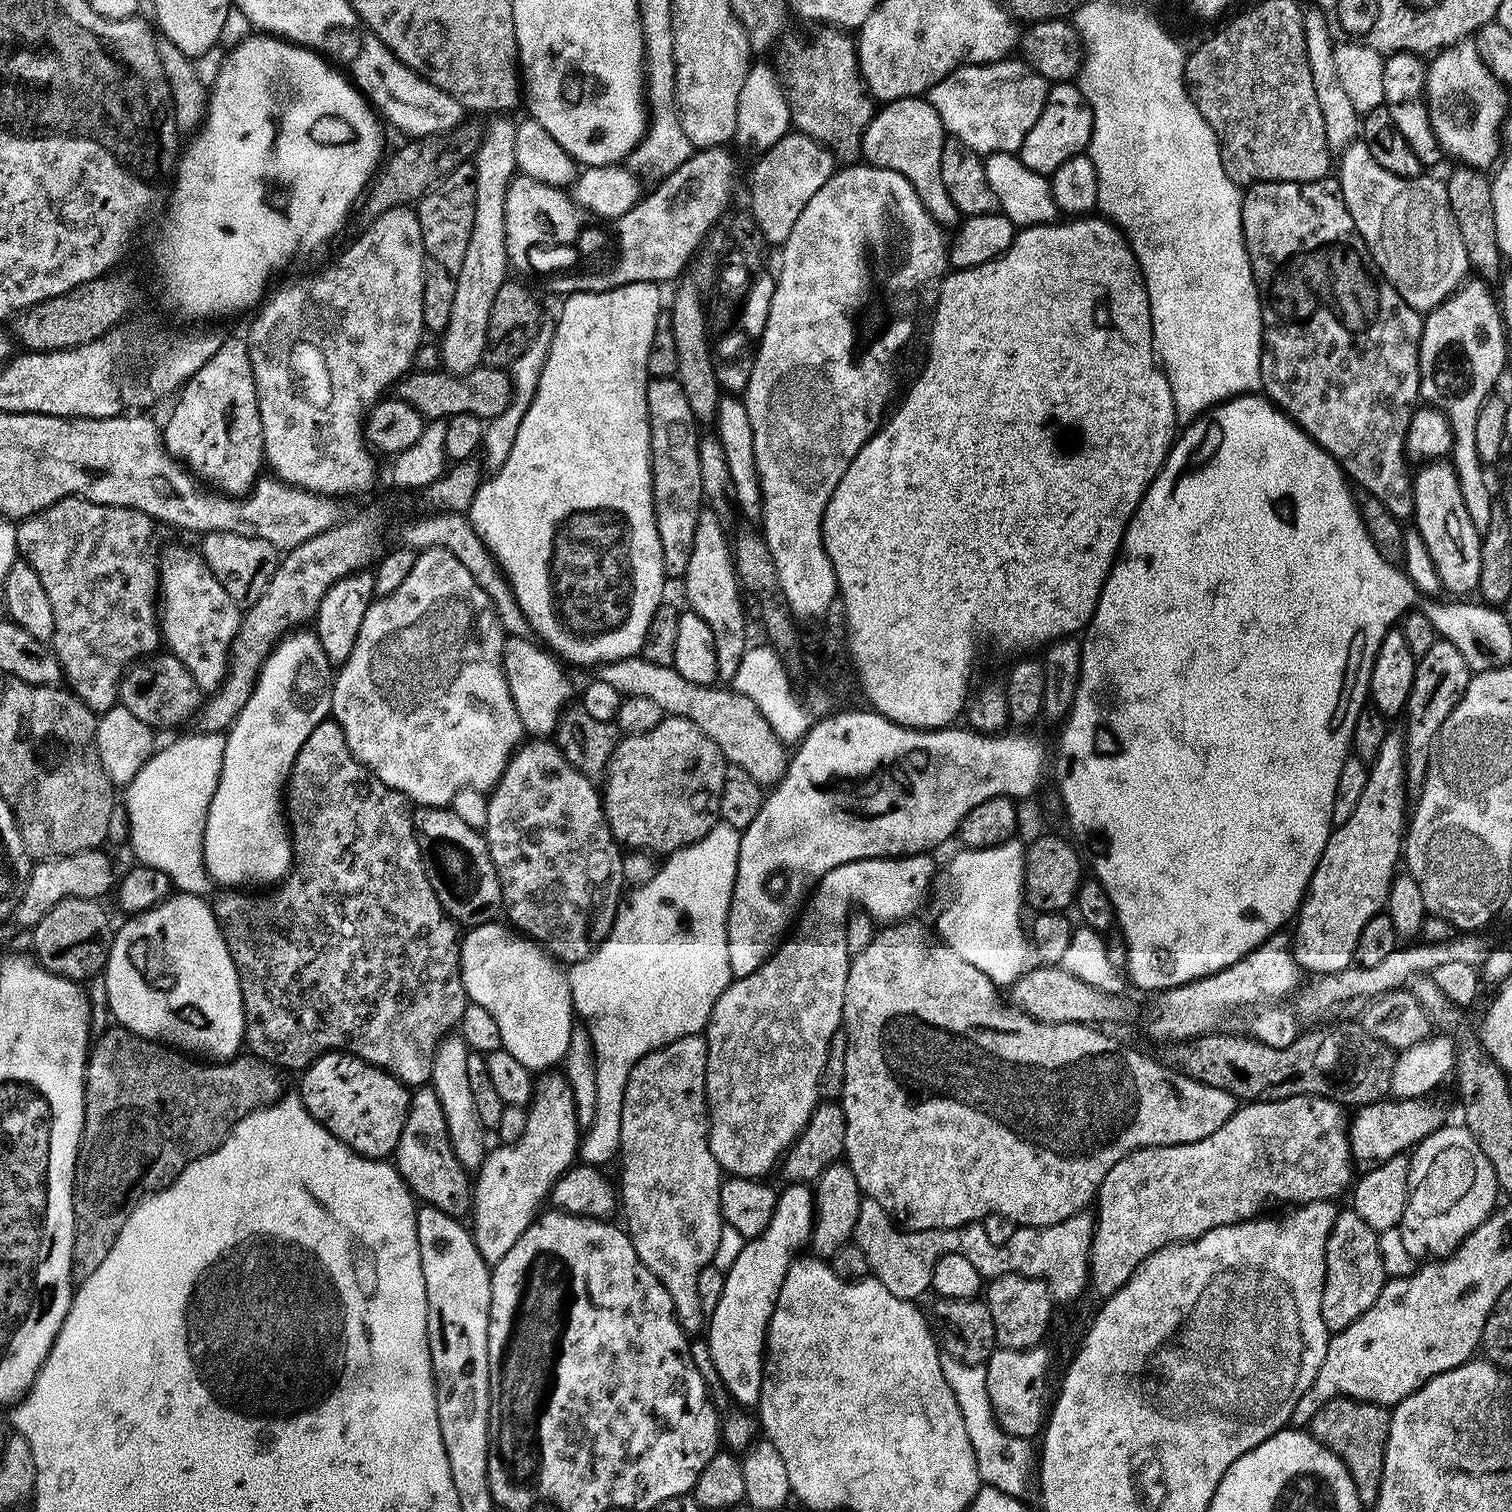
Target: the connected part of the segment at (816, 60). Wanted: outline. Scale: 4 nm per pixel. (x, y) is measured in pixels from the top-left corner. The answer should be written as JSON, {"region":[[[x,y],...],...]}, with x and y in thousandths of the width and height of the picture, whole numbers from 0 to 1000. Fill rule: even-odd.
{"region":[[[545,19],[542,21],[534,29],[525,28],[519,37],[518,44],[516,44],[519,63],[523,70],[524,85],[540,95],[548,97],[555,108],[565,108],[569,103],[569,89],[579,77],[579,70],[568,49],[565,26],[554,19]]]}

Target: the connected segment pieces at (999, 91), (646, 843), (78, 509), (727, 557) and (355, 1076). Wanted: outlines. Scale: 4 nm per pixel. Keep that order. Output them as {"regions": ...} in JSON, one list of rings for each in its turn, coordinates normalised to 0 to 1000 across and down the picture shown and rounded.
{"regions":[[[[667,38],[661,40],[659,42],[638,42],[636,45],[632,45],[614,59],[612,65],[616,68],[618,73],[620,73],[625,88],[636,93],[643,101],[652,104],[657,101],[674,101],[679,89],[681,89],[681,83],[684,83],[684,81],[687,81],[687,75],[689,75],[694,58],[694,54],[678,42],[677,39]]],[[[440,473],[431,483],[413,486],[407,491],[406,499],[398,514],[399,540],[407,558],[415,562],[444,565],[470,552],[475,544],[478,517],[481,505],[478,496],[459,478],[450,474]]],[[[44,328],[36,332],[36,335],[18,341],[11,347],[13,367],[22,374],[36,403],[36,419],[33,424],[34,431],[40,437],[47,457],[64,472],[78,466],[82,445],[93,435],[101,433],[101,421],[106,421],[104,368],[103,368],[103,362],[101,360],[101,349],[101,342],[91,336],[65,333],[54,328]]],[[[469,337],[464,338],[462,341],[451,386],[455,398],[454,401],[467,411],[472,421],[474,448],[477,452],[483,452],[495,429],[493,409],[481,354],[476,349],[472,339]]],[[[218,694],[200,707],[197,724],[201,733],[221,753],[231,758],[245,767],[259,765],[262,761],[267,743],[270,739],[271,722],[268,718],[253,708],[227,694]]]]}

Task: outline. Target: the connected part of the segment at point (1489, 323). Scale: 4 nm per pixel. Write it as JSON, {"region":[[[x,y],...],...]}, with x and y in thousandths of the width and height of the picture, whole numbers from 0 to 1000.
{"region":[[[974,185],[966,188],[952,203],[942,209],[939,227],[939,265],[951,271],[959,279],[959,306],[963,309],[964,319],[967,321],[970,340],[972,340],[972,345],[975,345],[977,352],[981,353],[985,348],[988,329],[981,315],[983,310],[979,305],[976,288],[981,265],[987,260],[989,257],[987,256],[995,246],[999,225],[995,222],[995,211],[992,209],[990,196],[984,194],[985,190],[981,185]]]}

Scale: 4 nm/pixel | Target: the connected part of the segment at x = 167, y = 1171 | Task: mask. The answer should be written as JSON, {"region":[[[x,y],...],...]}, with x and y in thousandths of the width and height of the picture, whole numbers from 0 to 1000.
{"region":[[[79,679],[73,679],[70,681],[64,688],[63,686],[60,693],[58,706],[56,708],[56,747],[53,751],[53,766],[50,771],[50,794],[49,795],[50,826],[48,833],[48,841],[53,845],[62,843],[62,840],[65,840],[65,837],[67,837],[67,832],[70,832],[70,829],[73,829],[81,811],[83,811],[83,806],[86,806],[86,803],[94,796],[96,791],[105,788],[106,786],[112,785],[118,779],[118,776],[120,776],[123,771],[130,767],[132,765],[136,765],[142,761],[150,753],[156,741],[163,739],[169,733],[182,730],[188,722],[188,717],[185,715],[186,707],[183,704],[179,704],[178,701],[174,701],[173,698],[157,697],[153,701],[133,702],[132,700],[110,690],[107,690],[104,688],[97,688]]]}

